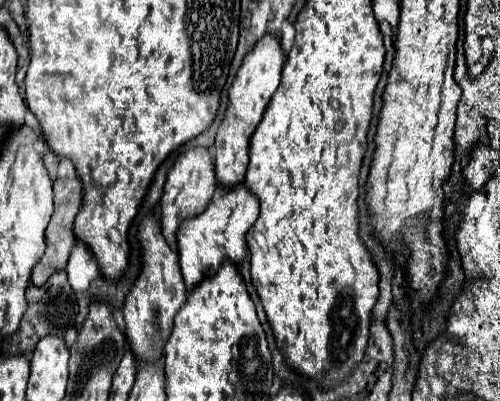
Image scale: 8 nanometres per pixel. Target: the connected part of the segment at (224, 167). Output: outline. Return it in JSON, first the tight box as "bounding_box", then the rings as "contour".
{"bounding_box":[213,34,285,188],"contour":[[[265,34],[251,52],[243,58],[237,76],[229,88],[229,106],[225,110],[225,118],[219,126],[219,132],[215,136],[213,154],[215,154],[215,172],[219,184],[225,188],[231,188],[233,184],[239,184],[245,180],[245,170],[249,164],[249,138],[255,132],[259,120],[263,118],[263,112],[273,96],[273,92],[279,86],[281,70],[285,64],[285,54],[281,48],[281,40],[275,34]]]}

